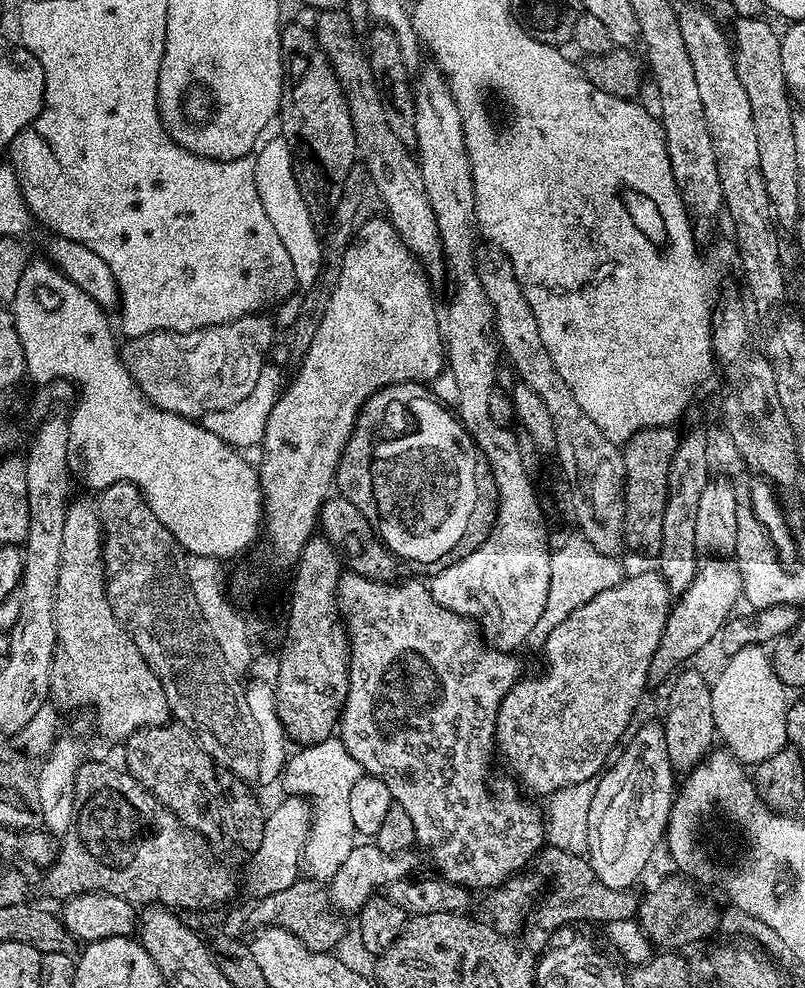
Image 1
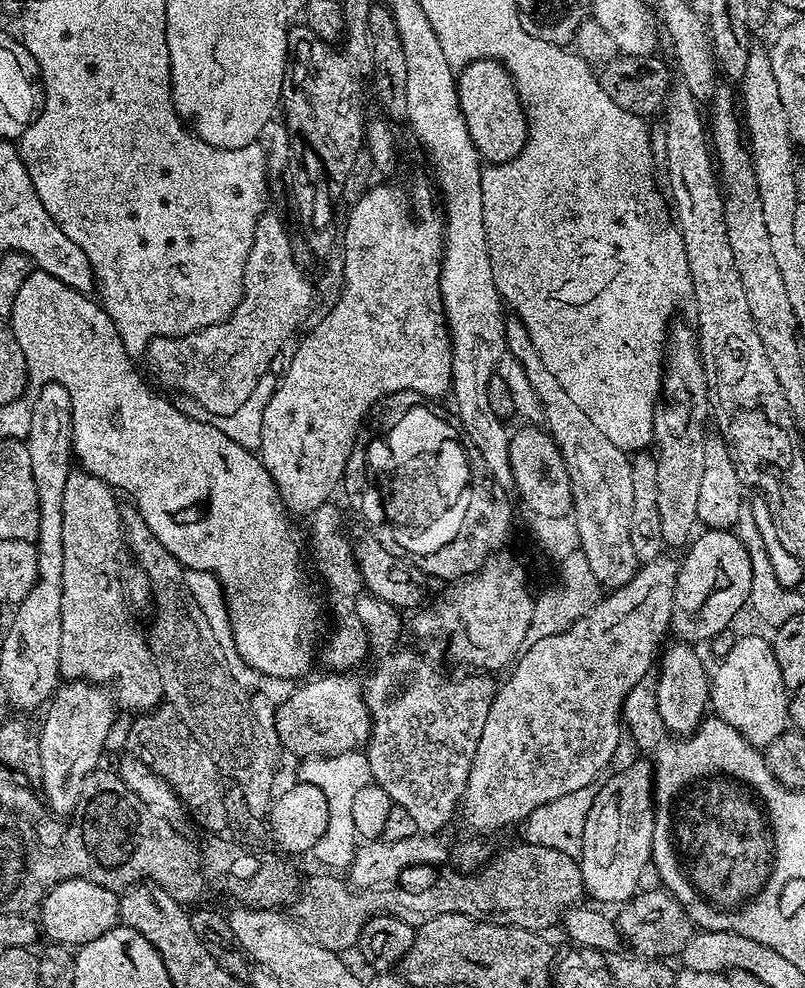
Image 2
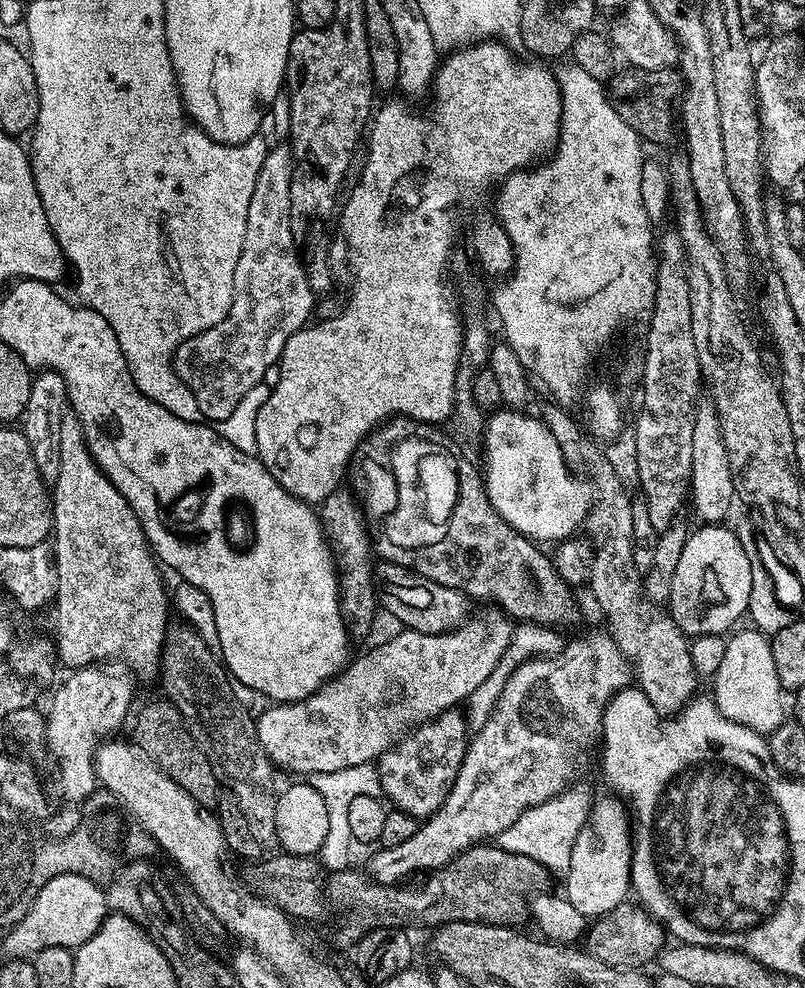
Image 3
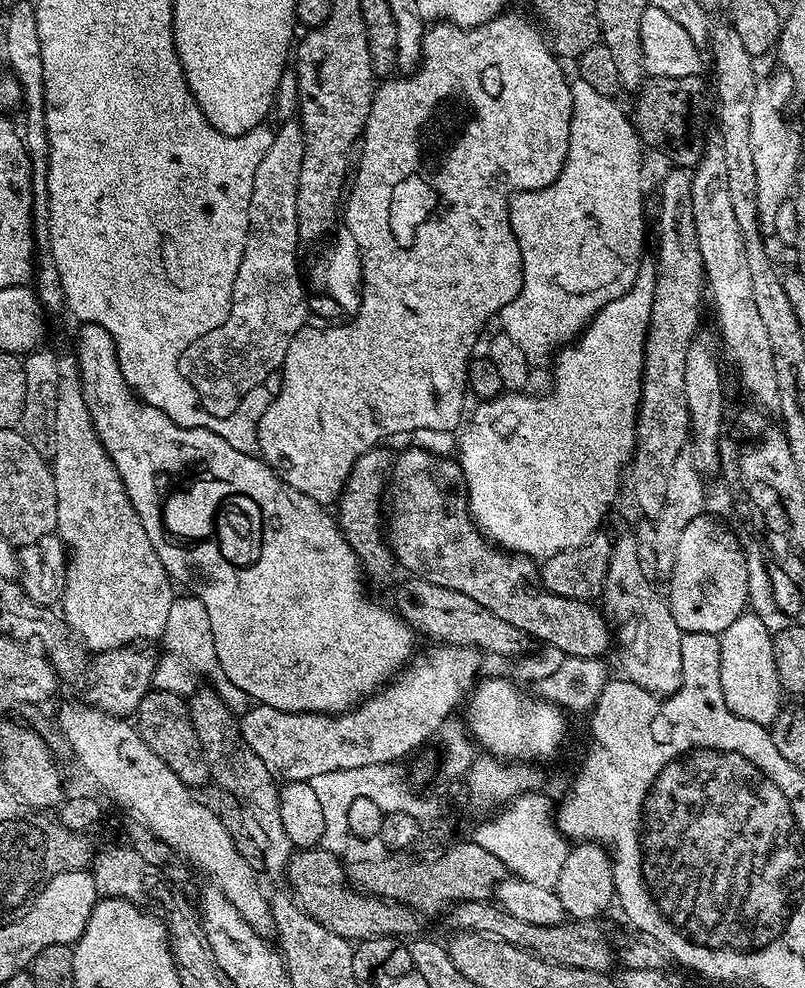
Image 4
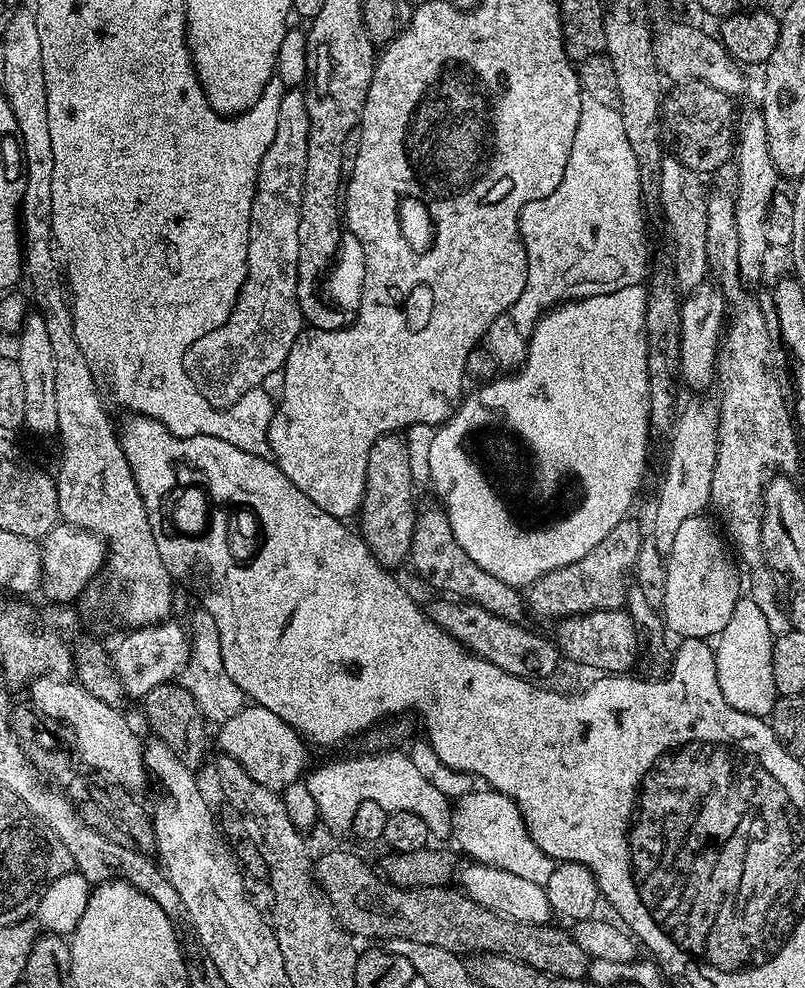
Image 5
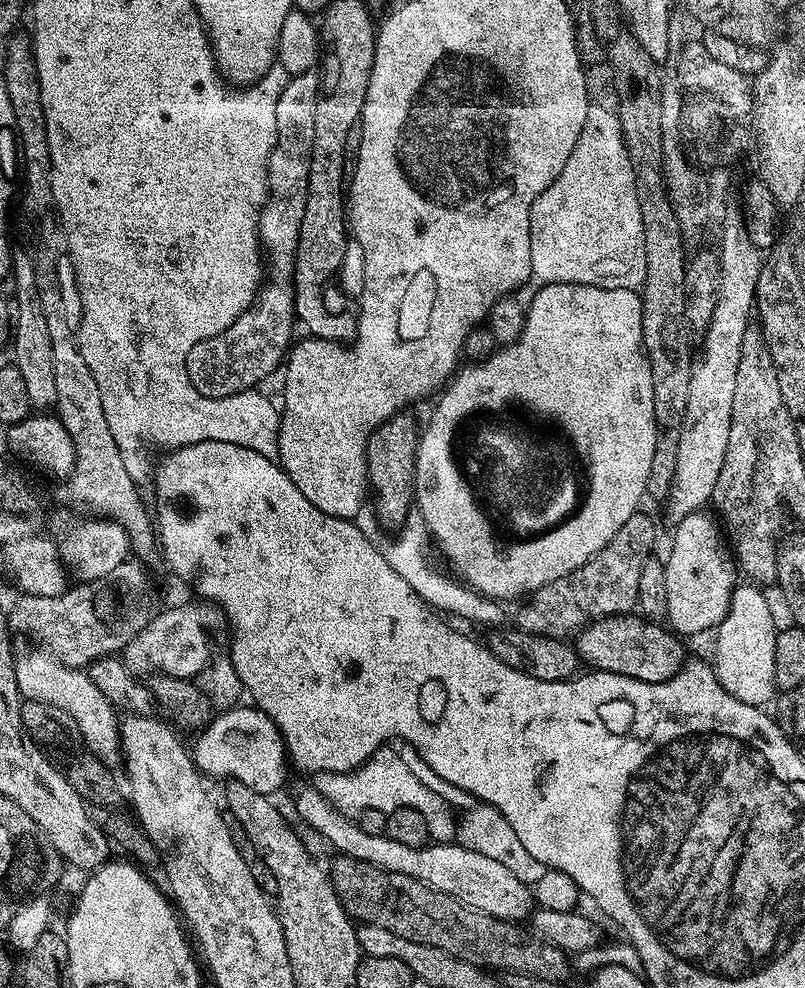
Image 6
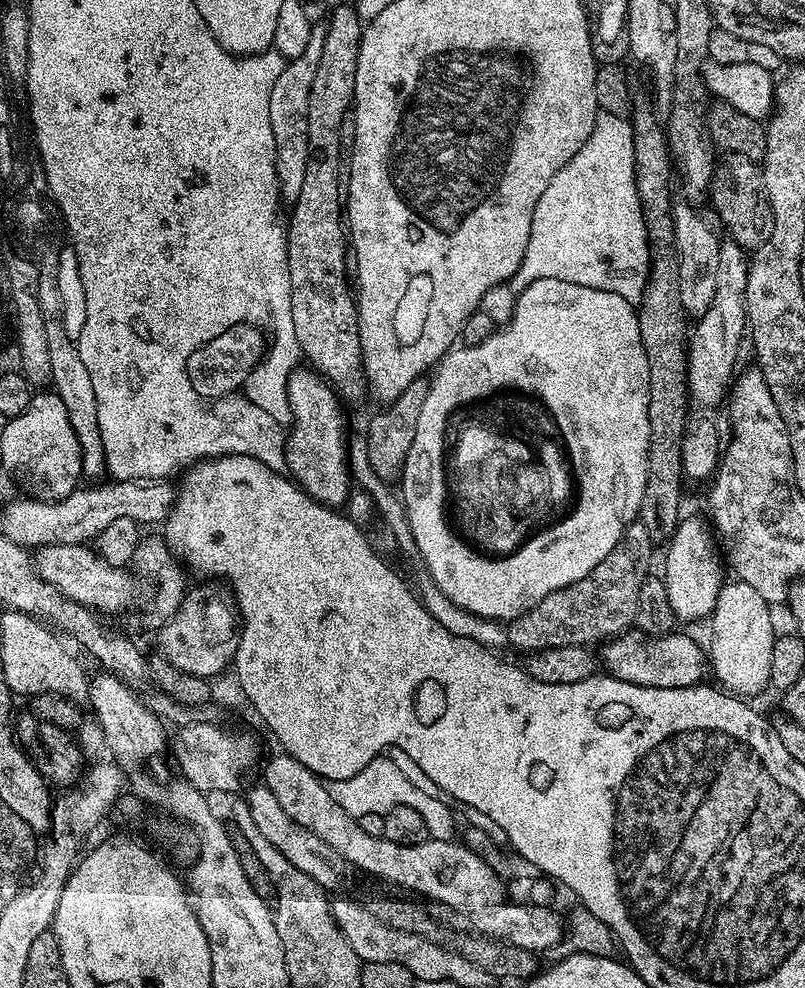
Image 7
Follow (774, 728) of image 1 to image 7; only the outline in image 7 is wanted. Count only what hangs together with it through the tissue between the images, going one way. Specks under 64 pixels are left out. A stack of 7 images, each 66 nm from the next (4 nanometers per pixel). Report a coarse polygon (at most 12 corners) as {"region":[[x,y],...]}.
{"region":[[725,583],[710,615],[710,672],[752,698],[771,685],[770,607]]}

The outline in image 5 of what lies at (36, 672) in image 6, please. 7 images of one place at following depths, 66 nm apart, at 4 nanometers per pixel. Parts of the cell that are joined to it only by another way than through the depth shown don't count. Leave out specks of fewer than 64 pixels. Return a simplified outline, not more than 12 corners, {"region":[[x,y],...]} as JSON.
{"region":[[39,676],[30,703],[76,735],[80,759],[126,789],[144,744],[121,709],[75,679]]}

